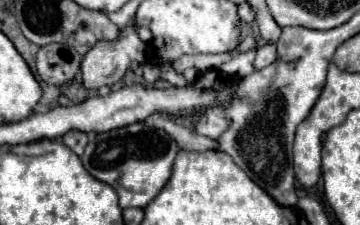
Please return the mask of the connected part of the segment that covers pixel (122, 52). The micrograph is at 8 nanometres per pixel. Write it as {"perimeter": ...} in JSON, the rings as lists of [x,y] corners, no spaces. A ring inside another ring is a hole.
{"perimeter":[[[136,25],[122,29],[114,41],[92,47],[82,59],[82,83],[86,89],[100,89],[118,83],[130,63],[146,61],[146,45],[138,39]]]}

